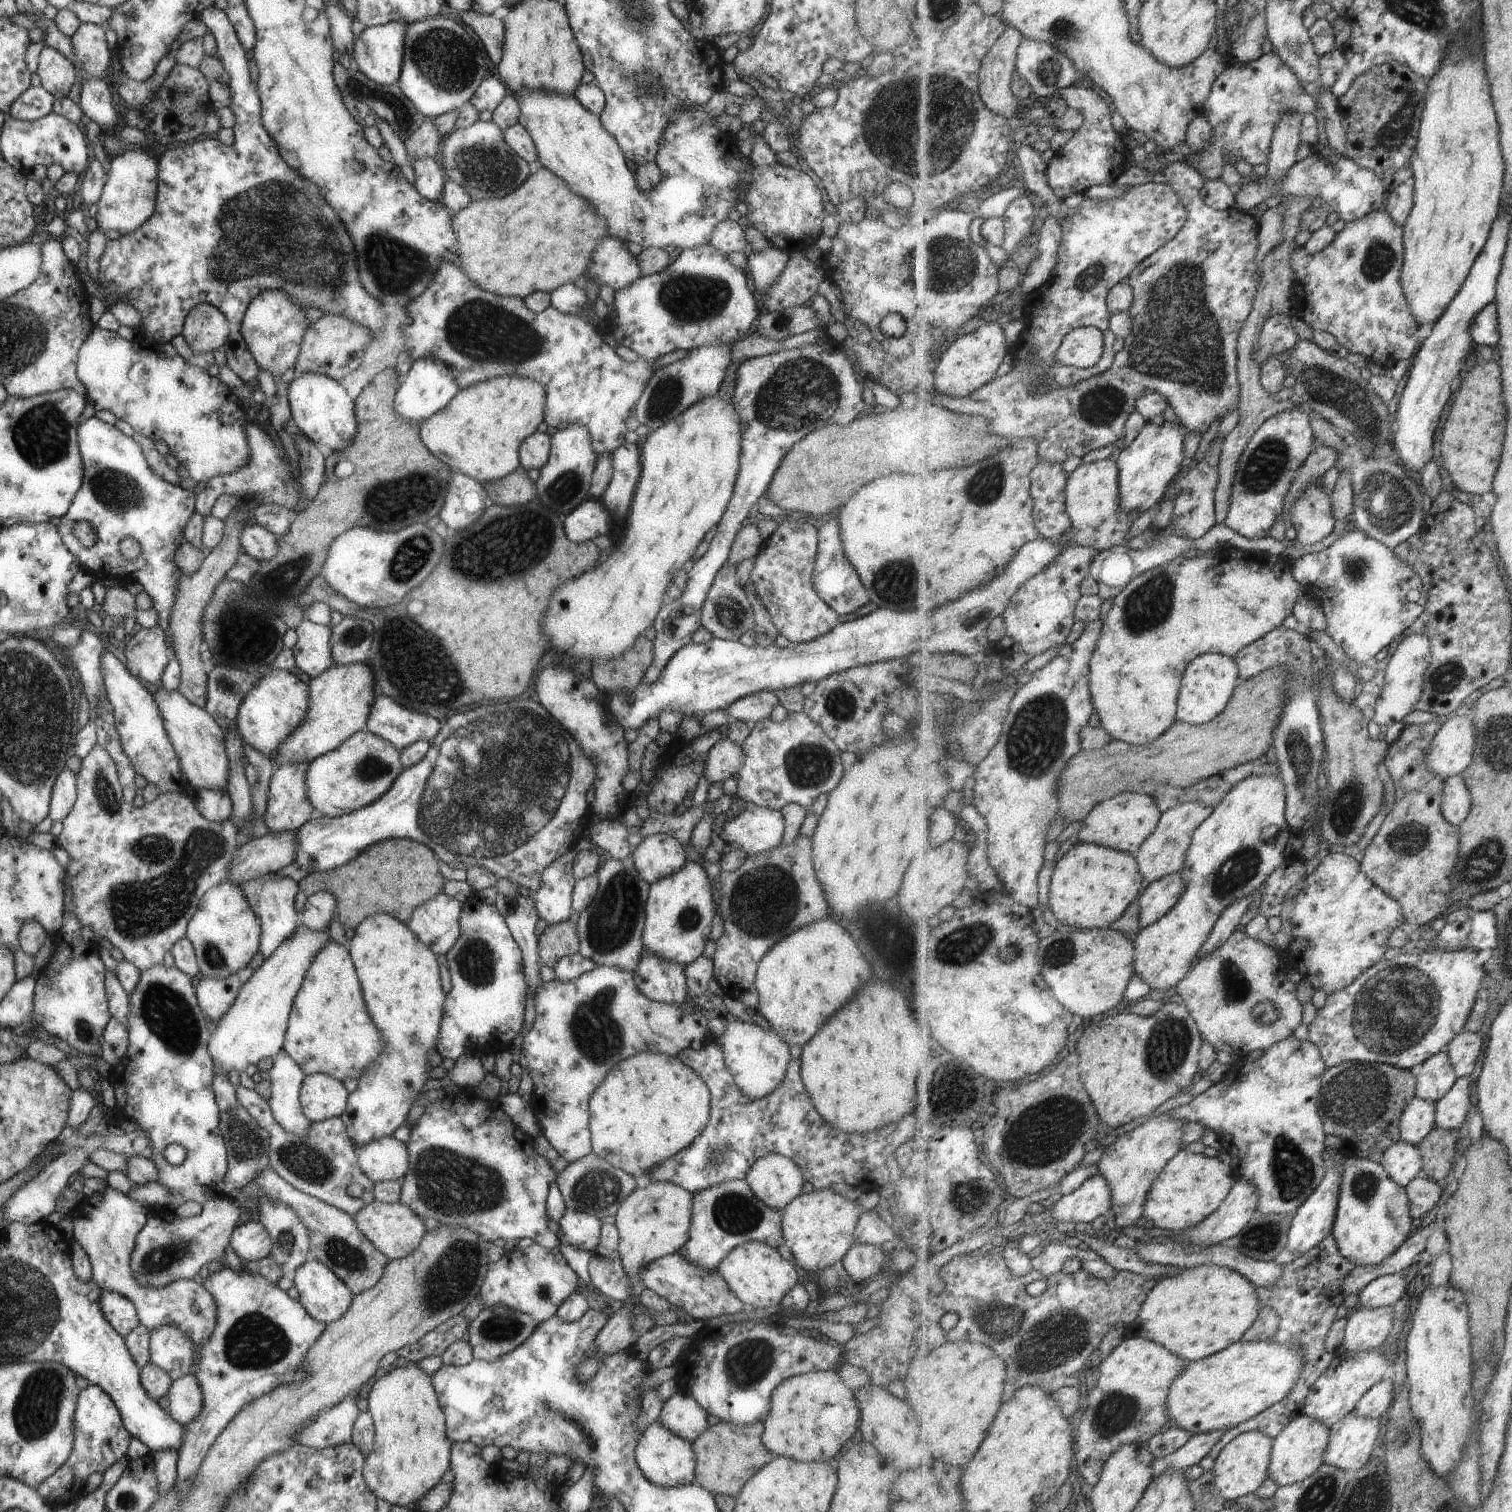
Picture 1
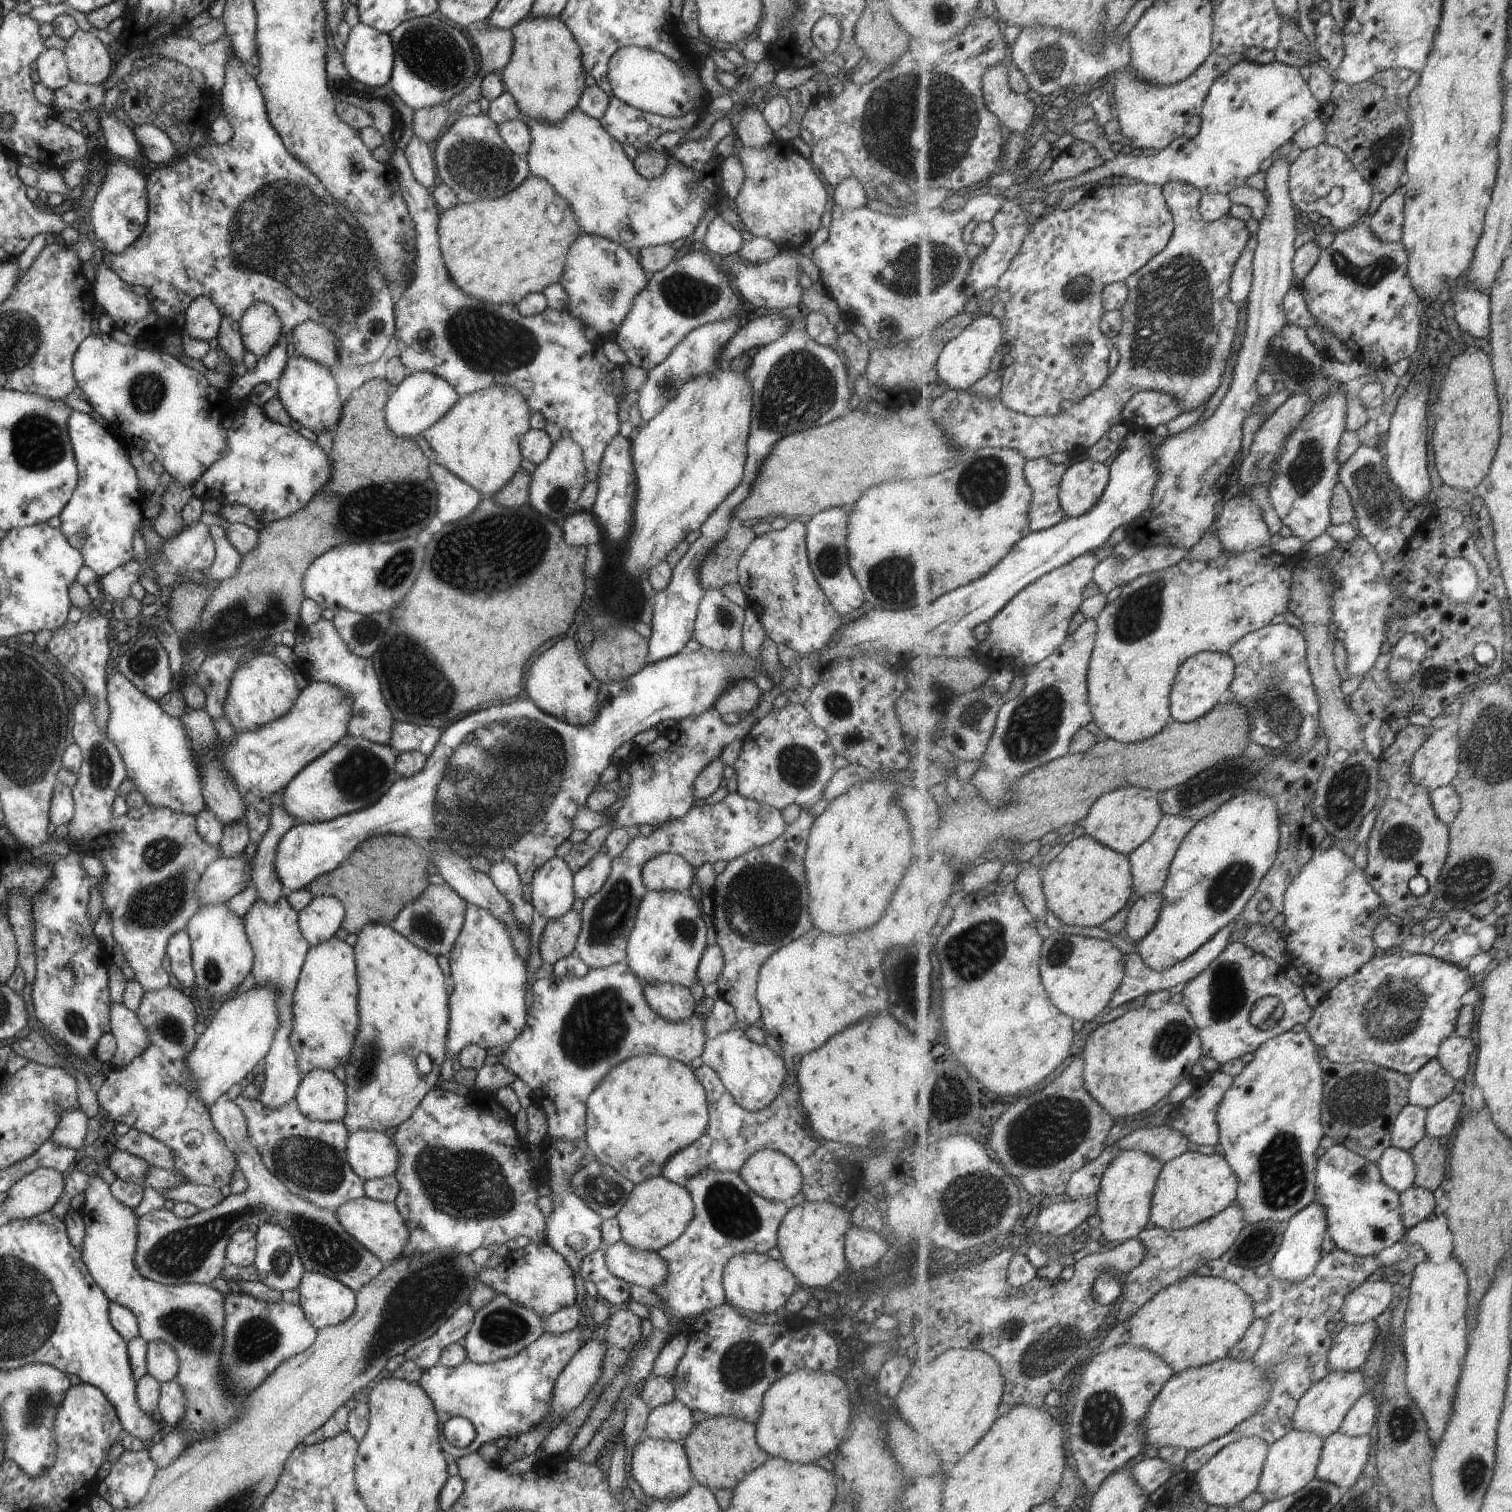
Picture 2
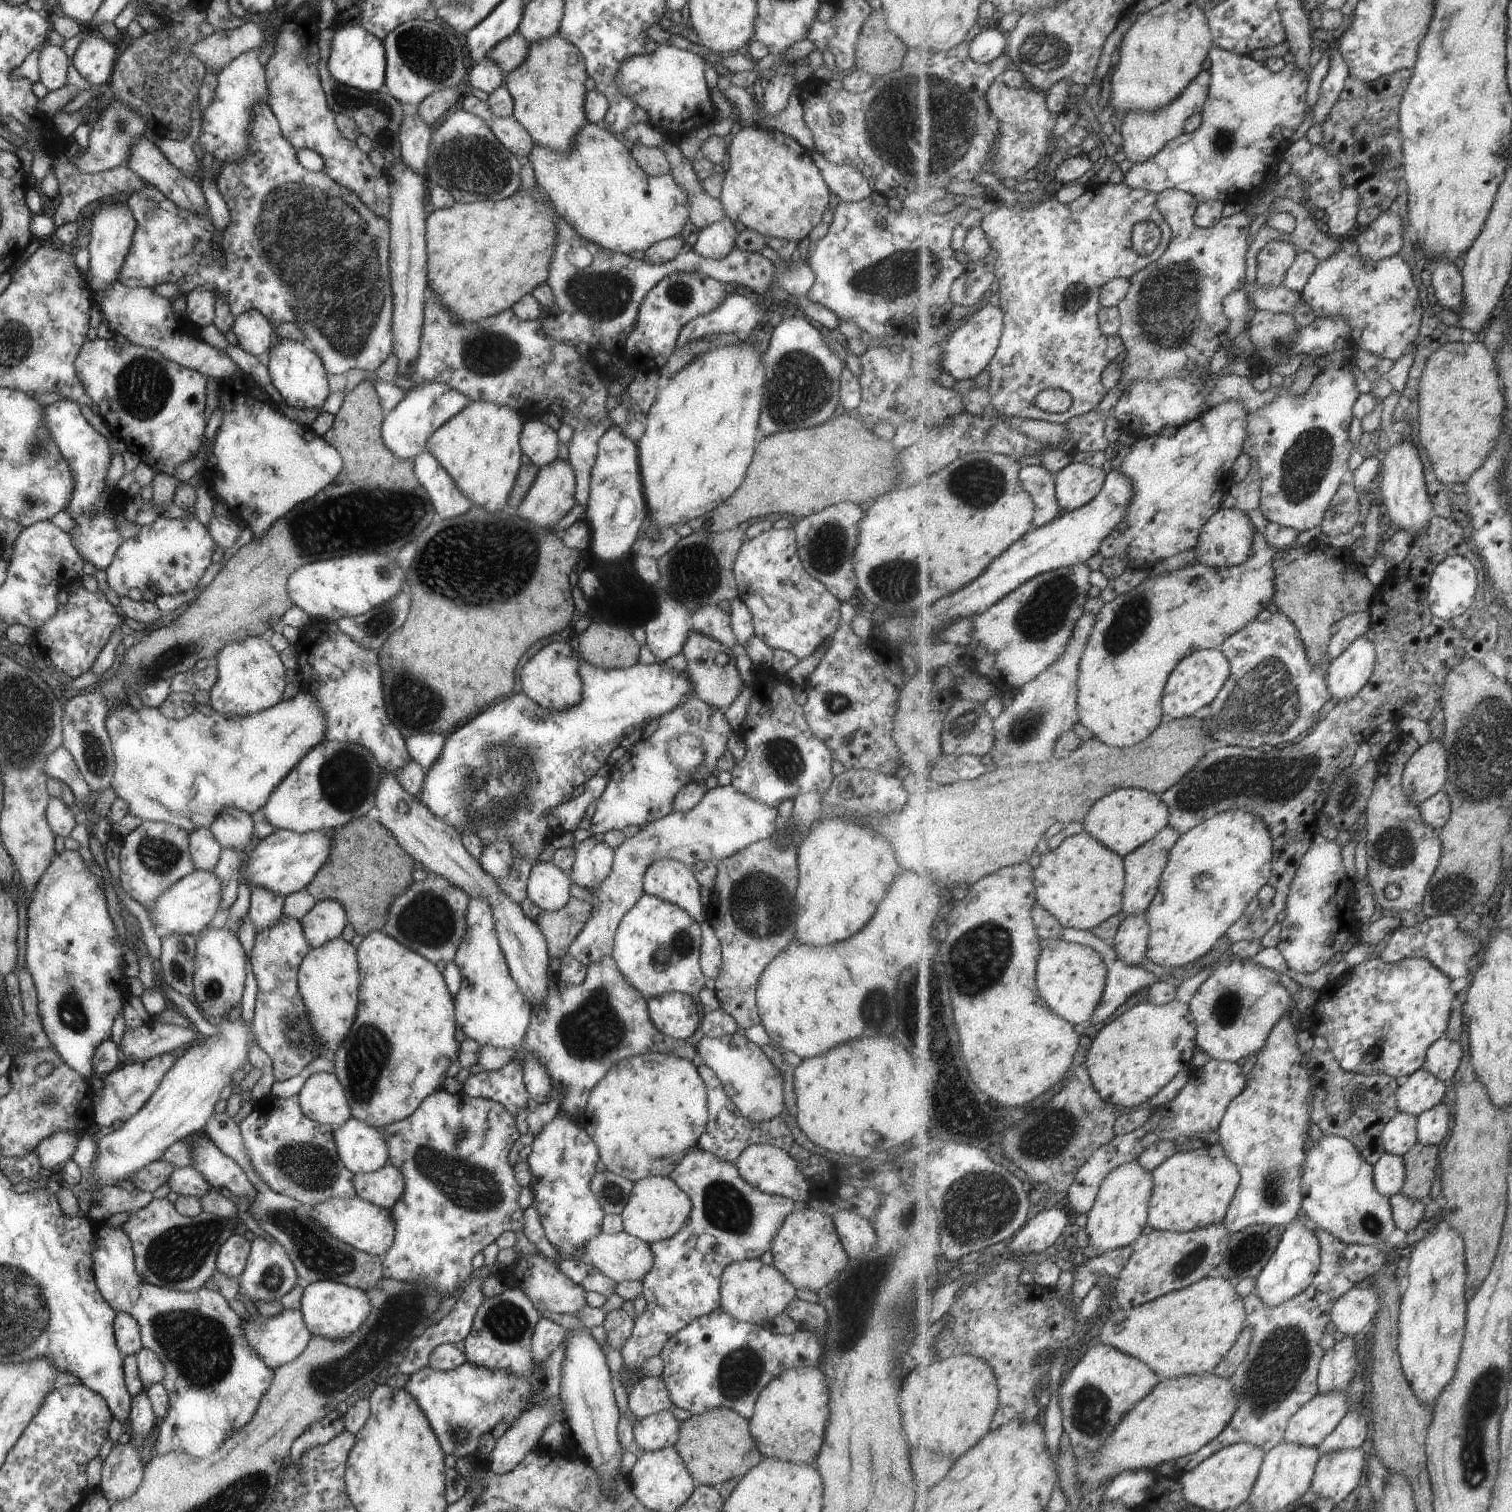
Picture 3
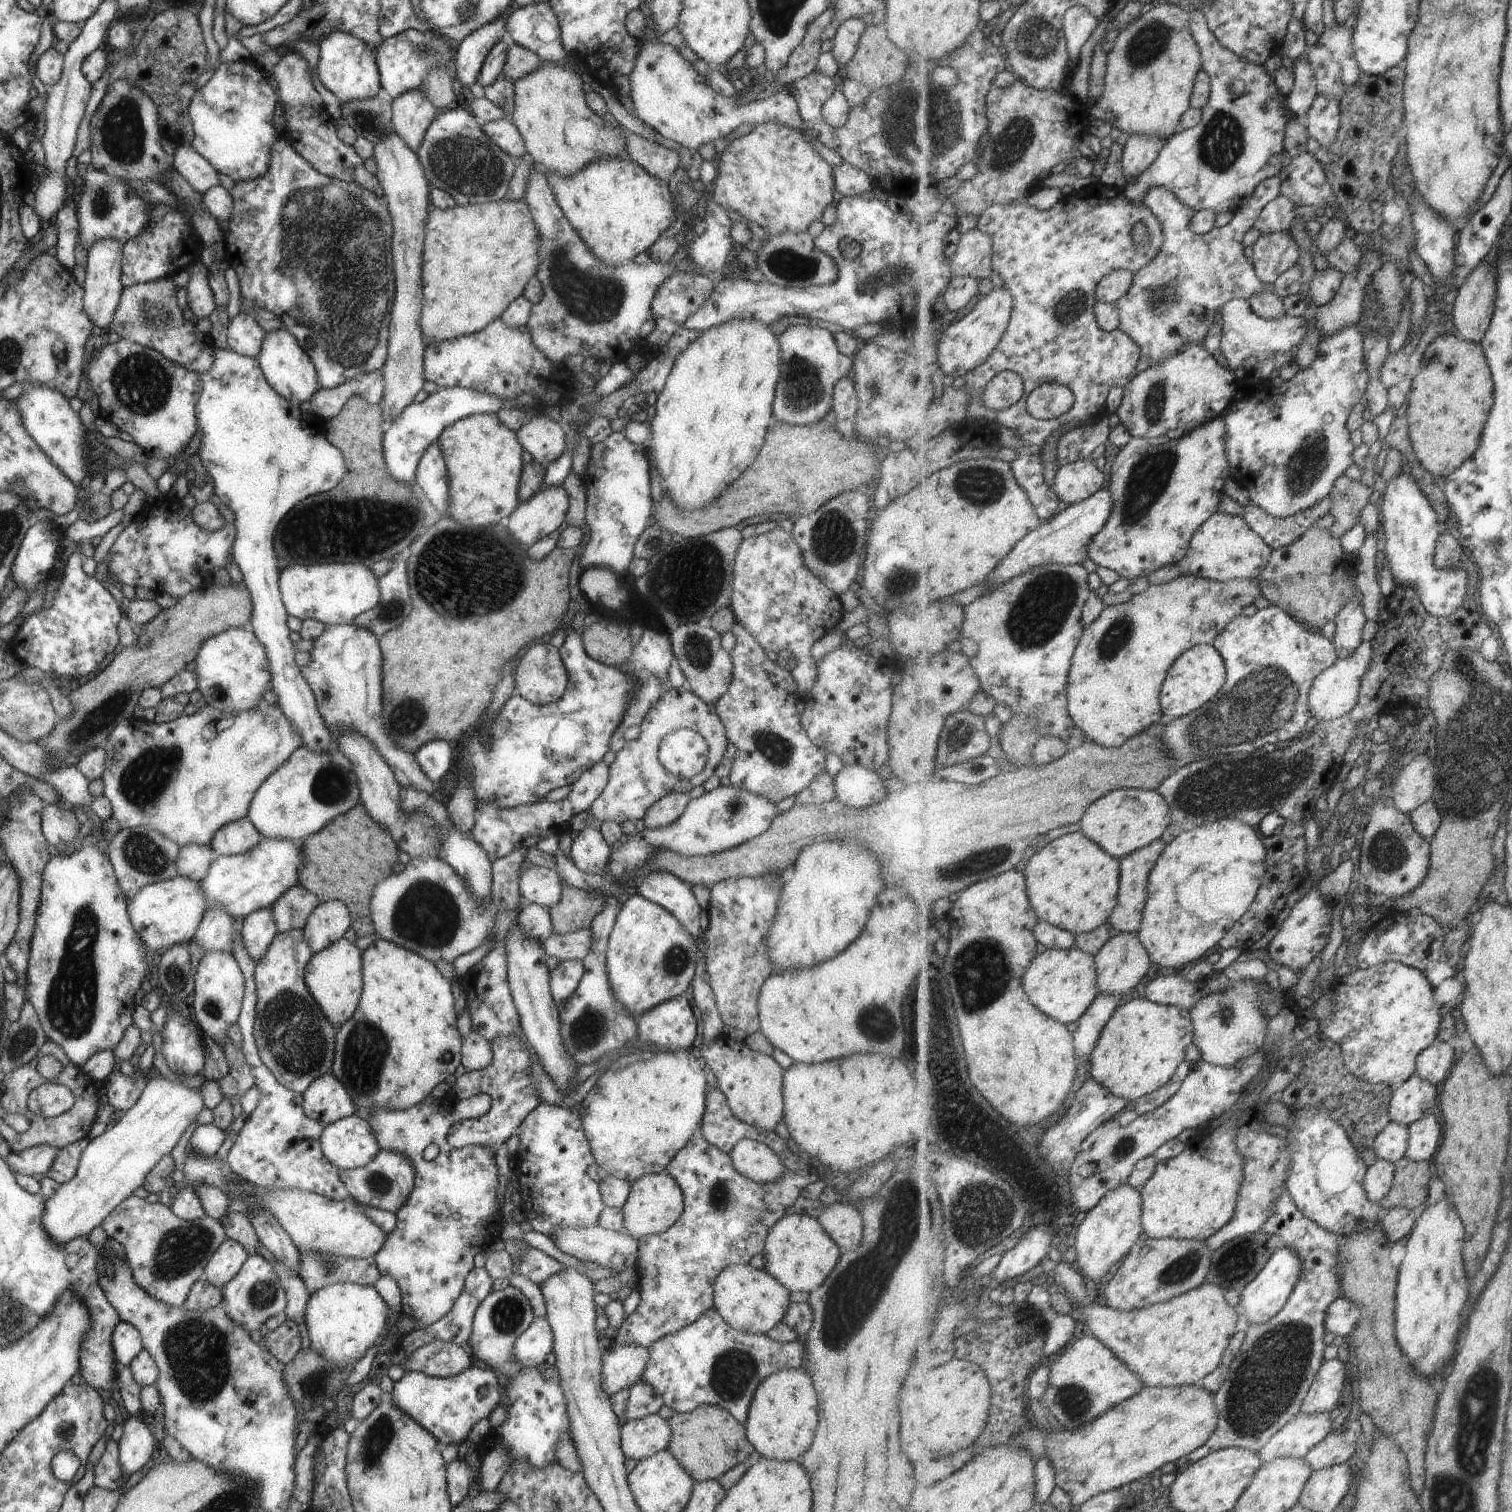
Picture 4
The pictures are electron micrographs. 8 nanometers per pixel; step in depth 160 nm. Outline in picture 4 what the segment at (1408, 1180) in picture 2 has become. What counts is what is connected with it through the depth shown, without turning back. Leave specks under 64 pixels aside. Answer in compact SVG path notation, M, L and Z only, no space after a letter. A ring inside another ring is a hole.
M1379 1158L1368 1168L1365 1181L1365 1190L1368 1197L1376 1203L1383 1203L1389 1191L1392 1190L1396 1176L1396 1163Z

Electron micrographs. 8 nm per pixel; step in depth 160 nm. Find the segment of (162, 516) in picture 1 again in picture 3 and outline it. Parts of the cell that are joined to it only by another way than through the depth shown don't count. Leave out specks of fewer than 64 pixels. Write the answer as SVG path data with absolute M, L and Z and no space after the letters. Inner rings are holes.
M64 400L44 407L42 413L44 425L73 477L72 495L64 508L75 522L68 535L78 555L84 561L91 562L97 571L104 571L114 552L124 541L113 523L114 512L117 513L120 507L113 499L113 490L108 491L105 488L105 472L109 468L111 458L108 441L81 415L79 407L80 405L73 401Z

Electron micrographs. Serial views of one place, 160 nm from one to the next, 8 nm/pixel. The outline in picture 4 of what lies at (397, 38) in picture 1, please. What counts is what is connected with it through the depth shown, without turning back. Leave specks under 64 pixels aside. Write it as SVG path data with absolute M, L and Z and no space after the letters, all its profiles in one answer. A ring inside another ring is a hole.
M331 31L318 40L317 46L319 46L318 78L339 102L371 98L377 94L381 85L375 62L376 55L362 40L343 31Z

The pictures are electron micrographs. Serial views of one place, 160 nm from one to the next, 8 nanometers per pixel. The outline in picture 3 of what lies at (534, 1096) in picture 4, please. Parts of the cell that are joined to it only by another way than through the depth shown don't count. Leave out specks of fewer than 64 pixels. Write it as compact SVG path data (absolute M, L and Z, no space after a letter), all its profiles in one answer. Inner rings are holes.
M513 1059L495 1072L484 1070L482 1073L469 1075L462 1082L460 1090L468 1097L498 1102L509 1114L515 1116L519 1109L532 1105L522 1081L523 1075L521 1063Z

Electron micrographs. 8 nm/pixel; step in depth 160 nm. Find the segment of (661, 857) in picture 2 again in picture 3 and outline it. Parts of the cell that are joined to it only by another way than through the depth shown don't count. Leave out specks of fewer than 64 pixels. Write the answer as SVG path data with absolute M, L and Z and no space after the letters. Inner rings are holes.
M659 859L647 866L642 889L651 896L676 904L685 910L695 922L705 920L704 905L700 901L697 883L690 872L679 861Z

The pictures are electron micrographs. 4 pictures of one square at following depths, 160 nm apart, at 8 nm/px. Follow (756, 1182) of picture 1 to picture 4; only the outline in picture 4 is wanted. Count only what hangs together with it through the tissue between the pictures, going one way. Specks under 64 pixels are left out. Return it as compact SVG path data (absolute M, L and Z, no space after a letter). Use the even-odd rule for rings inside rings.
M738 1140L728 1155L741 1176L761 1184L772 1183L789 1171L768 1146L754 1140Z

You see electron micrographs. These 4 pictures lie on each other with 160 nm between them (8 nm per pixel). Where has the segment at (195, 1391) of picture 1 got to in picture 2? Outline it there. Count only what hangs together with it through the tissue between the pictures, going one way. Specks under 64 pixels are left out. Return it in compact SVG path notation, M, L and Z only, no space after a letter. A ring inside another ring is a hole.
M173 1379L162 1382L159 1387L156 1407L161 1414L160 1422L164 1428L175 1427L182 1419L186 1407L186 1397L182 1393L180 1384L177 1384Z

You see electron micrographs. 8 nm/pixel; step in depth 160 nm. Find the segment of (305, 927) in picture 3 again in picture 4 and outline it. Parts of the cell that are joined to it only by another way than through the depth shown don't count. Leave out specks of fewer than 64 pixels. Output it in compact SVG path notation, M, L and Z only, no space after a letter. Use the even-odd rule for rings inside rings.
M329 899L318 903L309 913L302 933L311 952L316 953L339 940L349 927L348 908L340 900Z

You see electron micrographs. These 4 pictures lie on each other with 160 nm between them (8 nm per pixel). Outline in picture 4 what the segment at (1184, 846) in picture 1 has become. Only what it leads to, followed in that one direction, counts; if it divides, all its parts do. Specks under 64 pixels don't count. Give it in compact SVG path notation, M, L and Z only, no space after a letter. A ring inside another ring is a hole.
M1157 839L1155 842L1144 846L1123 858L1121 863L1120 894L1113 914L1109 920L1115 933L1138 933L1144 922L1145 905L1148 903L1148 884L1152 868L1156 866L1157 861L1166 849L1167 844L1163 839Z

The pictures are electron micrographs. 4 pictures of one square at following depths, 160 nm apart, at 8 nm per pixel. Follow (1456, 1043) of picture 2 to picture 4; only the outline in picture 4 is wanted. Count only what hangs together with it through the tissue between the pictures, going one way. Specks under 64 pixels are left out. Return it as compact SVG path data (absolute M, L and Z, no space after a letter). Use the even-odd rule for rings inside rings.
M1439 1039L1417 1057L1416 1074L1439 1087L1455 1066L1453 1045Z

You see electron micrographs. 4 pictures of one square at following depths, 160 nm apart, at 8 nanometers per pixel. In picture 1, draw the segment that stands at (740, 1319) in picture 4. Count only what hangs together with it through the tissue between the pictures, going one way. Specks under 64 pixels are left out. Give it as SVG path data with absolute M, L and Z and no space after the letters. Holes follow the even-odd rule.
M745 1241L734 1246L717 1264L717 1271L729 1290L750 1308L775 1306L797 1282L793 1263L783 1259L777 1249L757 1241Z

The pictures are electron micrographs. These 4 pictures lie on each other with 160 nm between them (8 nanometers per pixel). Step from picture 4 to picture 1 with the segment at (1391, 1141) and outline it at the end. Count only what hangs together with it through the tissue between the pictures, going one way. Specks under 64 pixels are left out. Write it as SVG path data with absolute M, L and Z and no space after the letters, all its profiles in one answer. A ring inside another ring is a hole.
M1416 1097L1400 1120L1403 1141L1418 1145L1436 1127L1436 1103Z

